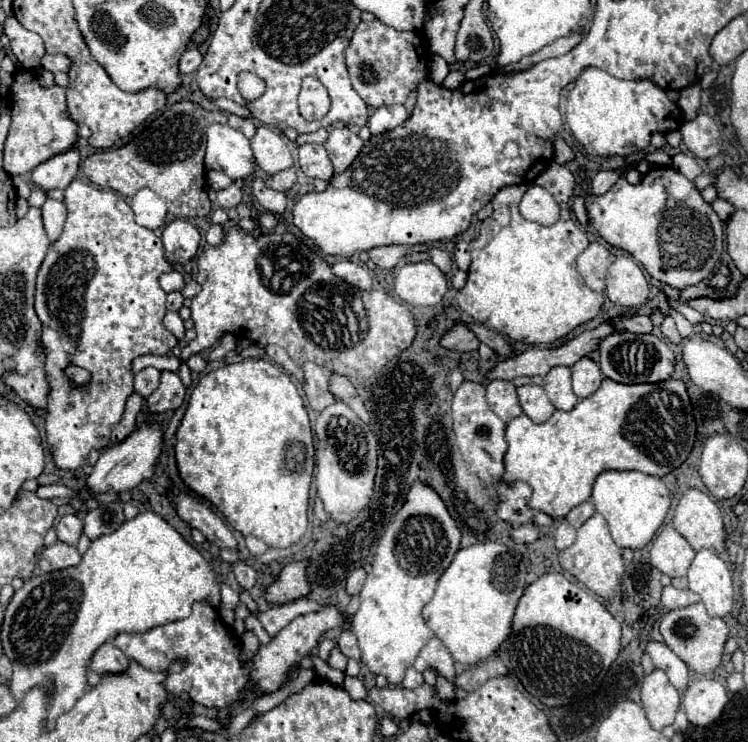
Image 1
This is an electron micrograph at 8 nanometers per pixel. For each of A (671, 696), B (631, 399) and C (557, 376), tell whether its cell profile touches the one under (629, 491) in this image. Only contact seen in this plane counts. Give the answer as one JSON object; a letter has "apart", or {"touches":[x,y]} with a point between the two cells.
{"A":"apart","B":{"touches":[620,470]},"C":"apart"}

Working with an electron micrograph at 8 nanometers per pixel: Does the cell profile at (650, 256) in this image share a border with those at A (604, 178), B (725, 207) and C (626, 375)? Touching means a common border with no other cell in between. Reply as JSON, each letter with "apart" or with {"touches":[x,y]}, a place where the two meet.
{"A":{"touches":[609,188]},"B":{"touches":[716,213]},"C":"apart"}

